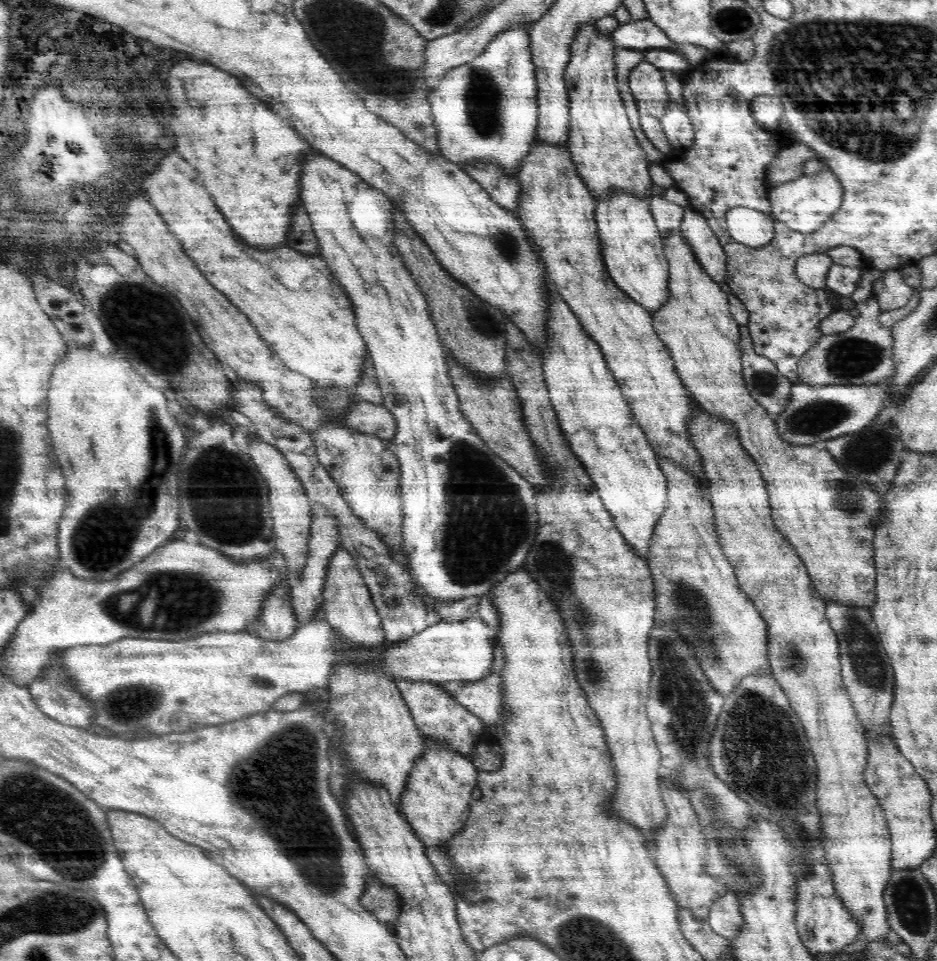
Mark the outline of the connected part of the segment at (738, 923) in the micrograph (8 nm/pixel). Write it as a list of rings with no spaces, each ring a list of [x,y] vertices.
[[[732,891],[715,900],[707,918],[711,929],[722,936],[736,938],[743,927],[740,907],[740,899]]]

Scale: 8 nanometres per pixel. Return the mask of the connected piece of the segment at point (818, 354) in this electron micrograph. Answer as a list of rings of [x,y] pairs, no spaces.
[[[875,296],[856,304],[860,315],[850,330],[824,335],[816,346],[800,357],[797,366],[799,380],[812,386],[872,385],[887,381],[895,373],[892,360],[892,331],[879,321],[880,305]]]

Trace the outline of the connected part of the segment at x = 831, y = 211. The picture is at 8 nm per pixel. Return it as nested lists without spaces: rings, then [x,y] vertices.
[[[830,169],[814,175],[802,175],[782,184],[769,185],[768,199],[772,207],[772,218],[788,225],[792,231],[808,234],[819,230],[838,212],[844,198],[844,189],[838,177]]]

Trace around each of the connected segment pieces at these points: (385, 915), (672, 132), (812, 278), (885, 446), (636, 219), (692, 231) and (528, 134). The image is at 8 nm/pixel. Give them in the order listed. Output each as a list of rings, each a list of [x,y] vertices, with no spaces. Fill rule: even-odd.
[[[371,874],[366,890],[360,896],[360,902],[382,923],[396,922],[401,911],[397,894],[389,886],[384,886],[373,878]]]
[[[671,101],[666,114],[659,119],[674,149],[680,151],[694,144],[694,127],[678,103]]]
[[[826,253],[807,254],[798,259],[795,274],[812,289],[826,289],[827,277],[833,260]]]
[[[892,422],[884,426],[868,425],[859,432],[860,434],[848,433],[827,440],[822,446],[852,479],[864,481],[875,492],[884,494],[892,489],[892,482],[907,453],[906,447],[902,446],[902,441],[900,441],[900,431]]]
[[[616,189],[597,202],[595,220],[601,255],[611,280],[653,315],[669,297],[669,265],[650,206],[651,197],[638,197],[636,193]]]
[[[685,207],[680,232],[693,249],[702,269],[716,282],[724,282],[727,276],[726,253],[709,223],[691,207]]]
[[[514,24],[494,34],[482,54],[450,69],[428,95],[440,156],[461,168],[468,161],[490,161],[502,167],[506,175],[518,177],[538,122],[539,92],[529,43],[531,26]]]

